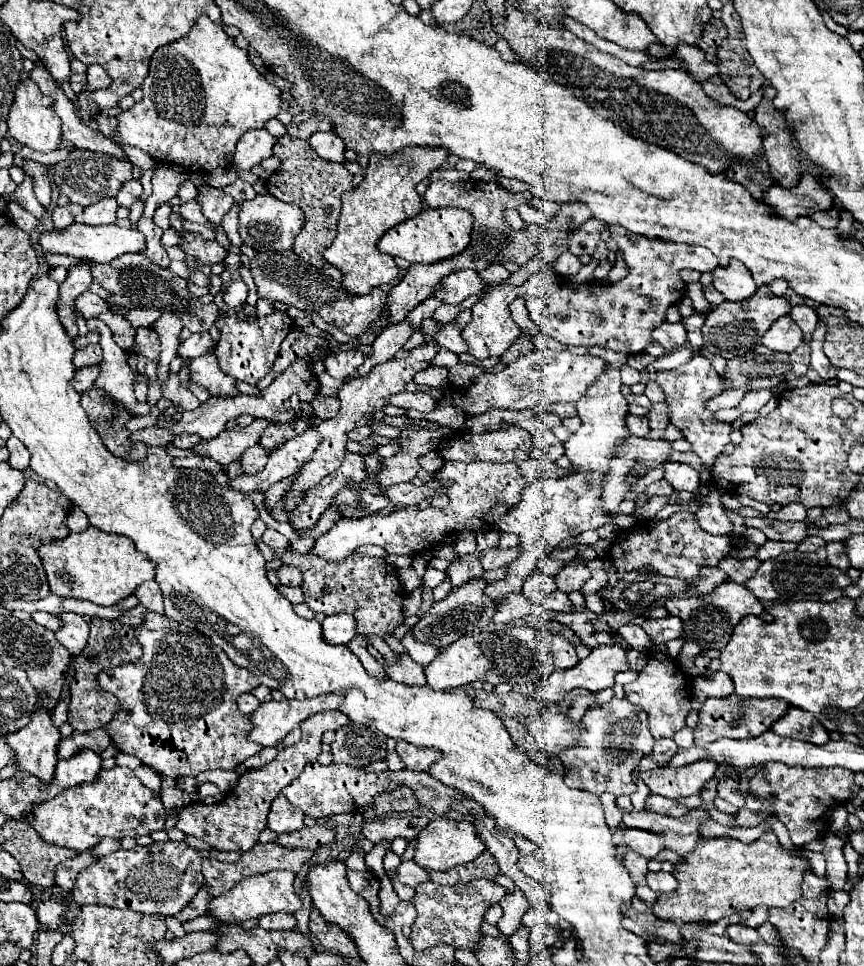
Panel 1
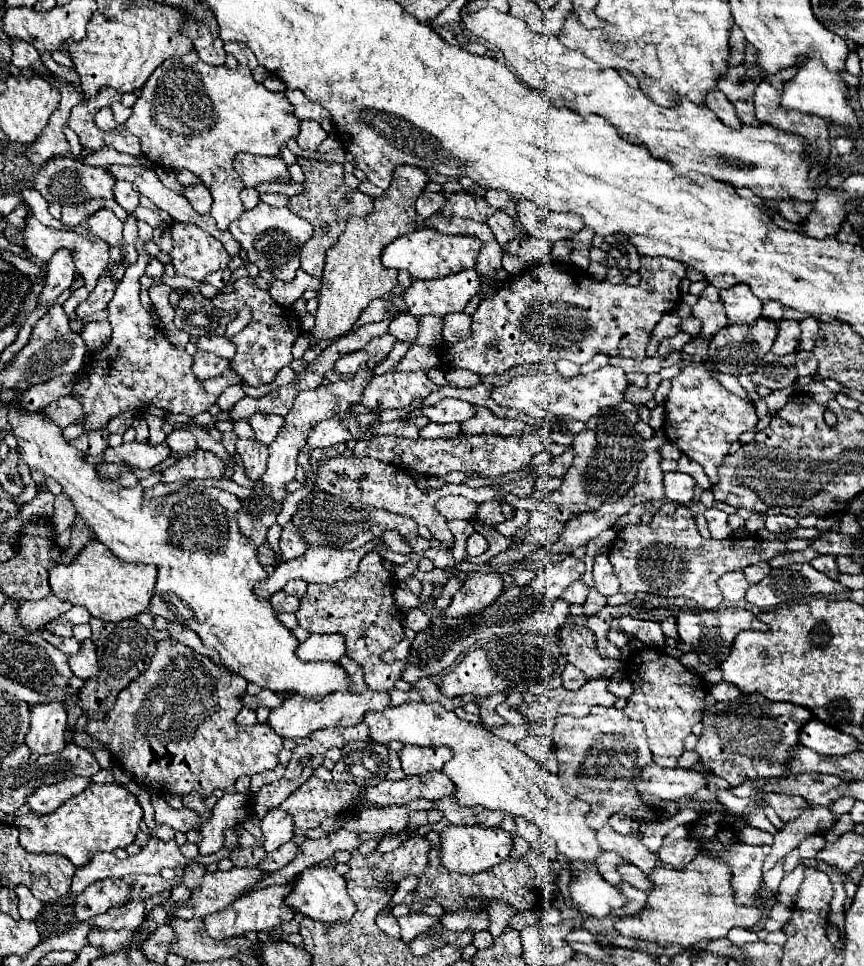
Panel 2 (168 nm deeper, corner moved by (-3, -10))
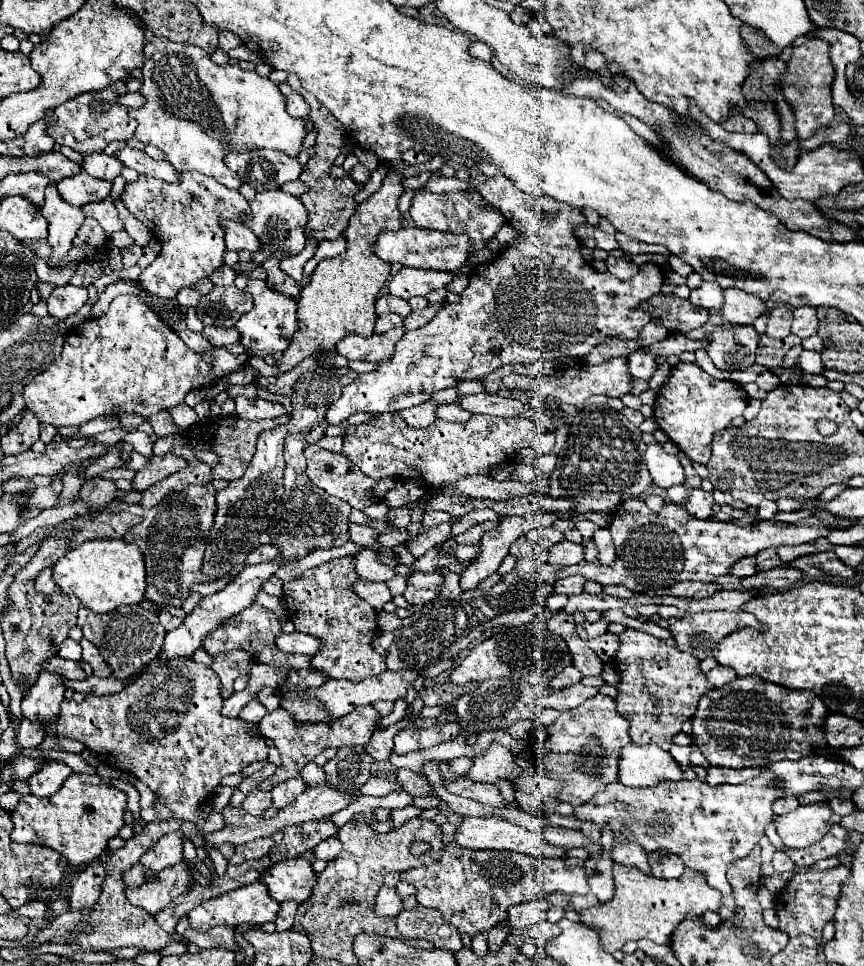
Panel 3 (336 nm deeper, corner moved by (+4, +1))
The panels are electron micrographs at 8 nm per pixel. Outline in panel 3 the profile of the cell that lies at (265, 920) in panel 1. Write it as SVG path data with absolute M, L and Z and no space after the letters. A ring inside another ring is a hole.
M297 902L281 903L281 910L279 910L277 920L275 920L276 930L291 929L295 918L295 910L297 910Z

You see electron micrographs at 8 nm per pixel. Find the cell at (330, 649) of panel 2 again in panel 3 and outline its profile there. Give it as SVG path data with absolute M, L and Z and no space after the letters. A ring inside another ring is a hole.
M293 632L293 634L279 634L275 638L275 644L279 646L279 650L289 652L289 654L307 654L313 656L319 650L319 640L301 632Z

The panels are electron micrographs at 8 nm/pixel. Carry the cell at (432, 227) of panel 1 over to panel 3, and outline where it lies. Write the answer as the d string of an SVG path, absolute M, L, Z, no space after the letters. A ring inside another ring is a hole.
M401 228L397 232L383 232L377 238L373 252L385 262L399 262L409 268L453 272L453 270L459 270L467 262L469 238L465 234L449 234L449 232L423 230L423 228Z

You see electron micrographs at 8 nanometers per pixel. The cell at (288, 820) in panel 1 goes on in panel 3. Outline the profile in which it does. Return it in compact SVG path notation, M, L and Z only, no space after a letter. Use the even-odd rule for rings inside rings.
M255 788L245 796L245 802L241 808L245 808L253 816L261 816L271 806L271 792L263 792L261 788Z

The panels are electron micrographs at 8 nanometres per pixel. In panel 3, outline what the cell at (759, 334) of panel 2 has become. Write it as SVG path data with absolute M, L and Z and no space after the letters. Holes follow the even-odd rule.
M723 324L713 332L705 350L719 370L747 370L755 362L759 338L753 326Z

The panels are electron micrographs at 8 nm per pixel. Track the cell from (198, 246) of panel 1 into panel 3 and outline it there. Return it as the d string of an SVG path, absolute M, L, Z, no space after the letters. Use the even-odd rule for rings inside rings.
M179 172L179 182L175 184L159 182L151 176L139 176L135 182L127 182L121 200L125 208L161 242L161 254L141 272L139 282L143 290L165 300L175 298L181 288L193 286L201 278L209 278L211 272L223 266L223 254L227 248L221 222L241 222L241 216L251 212L249 202L239 190L229 190L199 172Z

